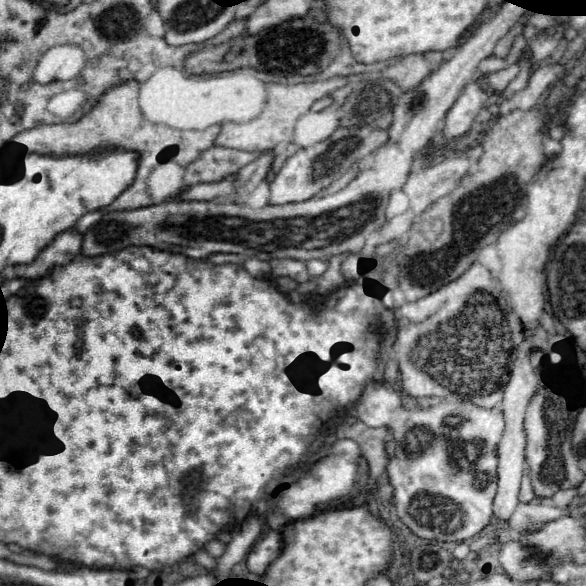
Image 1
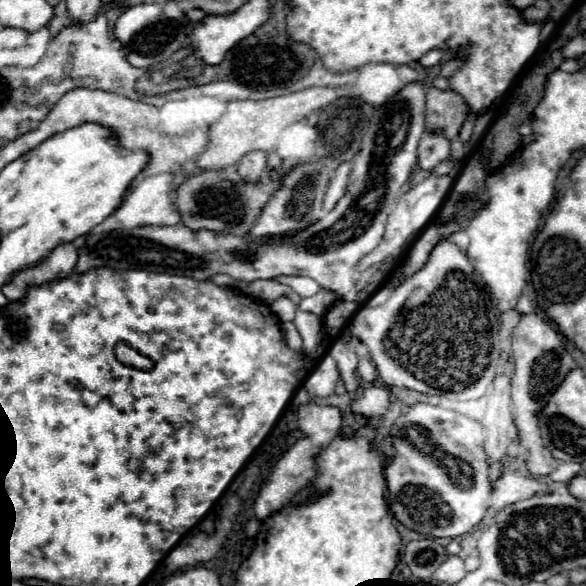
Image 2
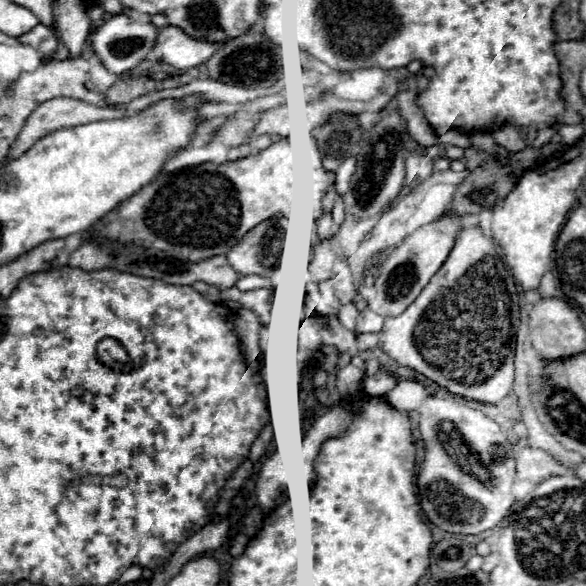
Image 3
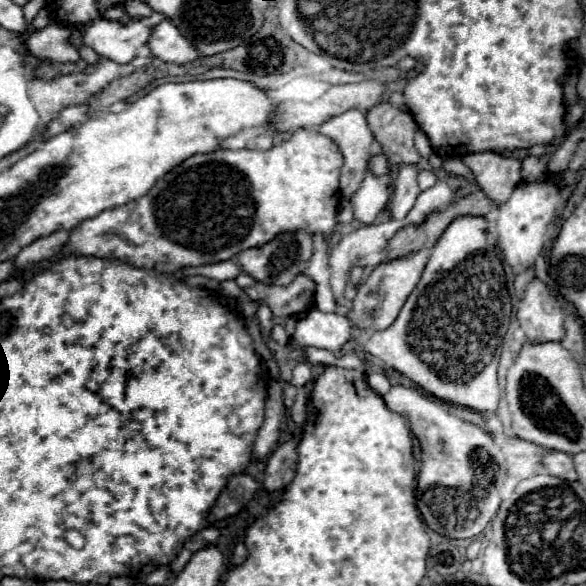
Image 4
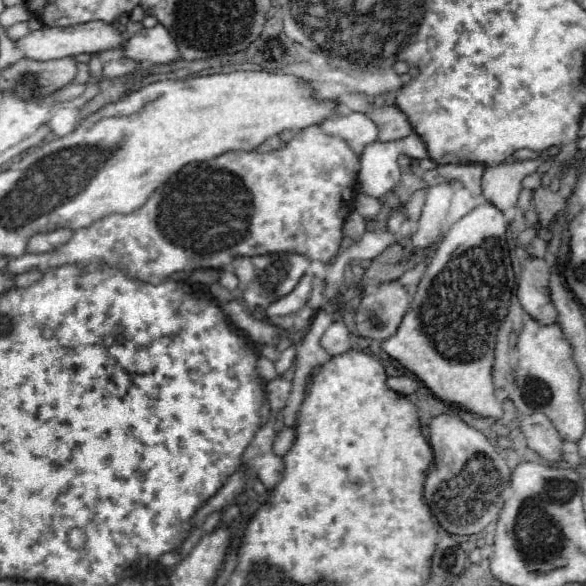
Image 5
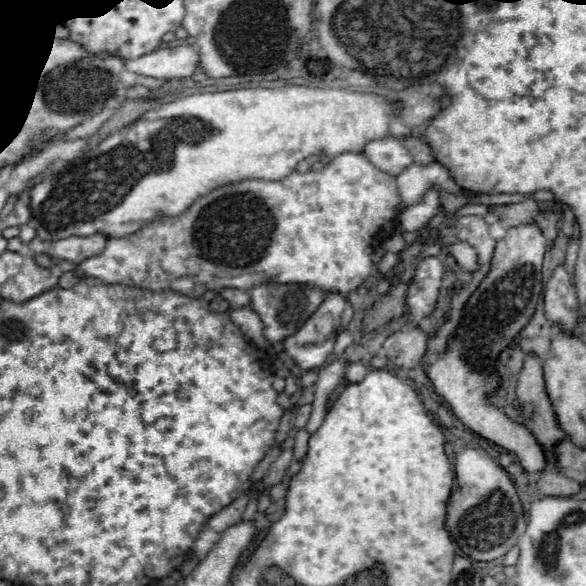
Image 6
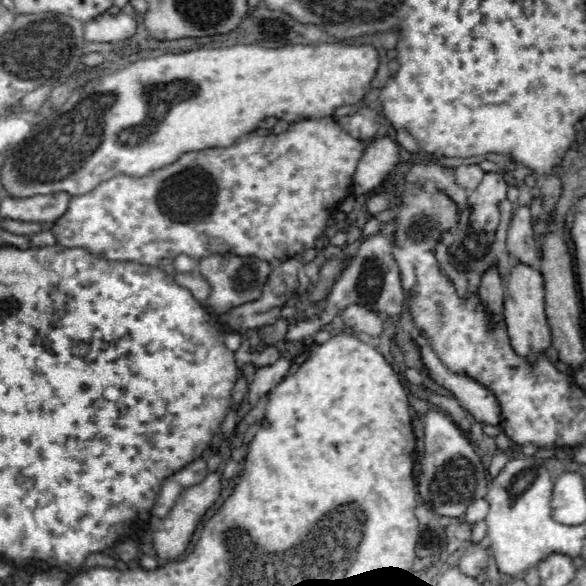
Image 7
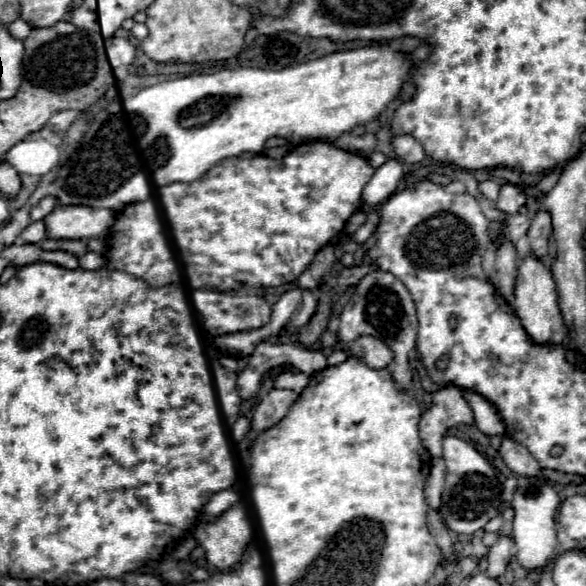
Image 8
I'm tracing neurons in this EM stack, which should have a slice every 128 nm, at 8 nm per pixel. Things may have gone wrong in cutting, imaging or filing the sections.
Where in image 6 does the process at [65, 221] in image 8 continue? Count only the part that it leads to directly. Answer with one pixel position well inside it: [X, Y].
[77, 249]

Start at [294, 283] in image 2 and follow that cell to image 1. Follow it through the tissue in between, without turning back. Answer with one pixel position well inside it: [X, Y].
[316, 268]

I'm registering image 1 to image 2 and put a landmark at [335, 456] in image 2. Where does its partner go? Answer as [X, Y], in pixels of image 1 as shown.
[355, 458]

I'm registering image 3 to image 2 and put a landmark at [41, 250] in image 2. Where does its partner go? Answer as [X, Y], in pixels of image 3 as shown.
[27, 254]

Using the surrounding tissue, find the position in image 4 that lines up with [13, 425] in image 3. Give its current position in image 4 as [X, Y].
[25, 418]

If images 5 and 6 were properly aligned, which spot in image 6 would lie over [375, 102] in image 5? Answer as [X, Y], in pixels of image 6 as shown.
[409, 126]

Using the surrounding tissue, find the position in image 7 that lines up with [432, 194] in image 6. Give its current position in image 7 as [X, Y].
[386, 153]

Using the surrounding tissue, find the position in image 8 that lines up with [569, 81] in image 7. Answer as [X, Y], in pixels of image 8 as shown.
[579, 94]

